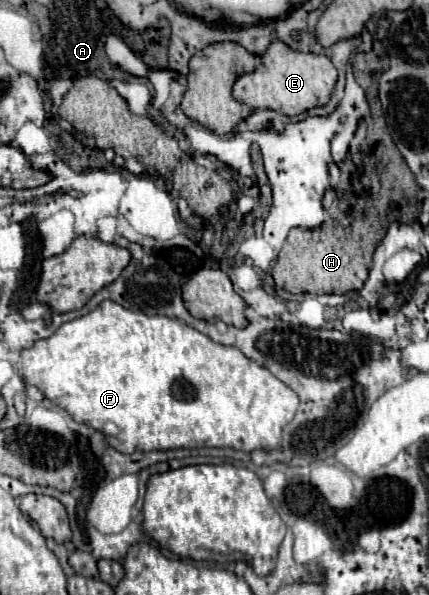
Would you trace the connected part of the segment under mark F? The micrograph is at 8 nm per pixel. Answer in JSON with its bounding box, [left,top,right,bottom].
[22,301,298,453]

